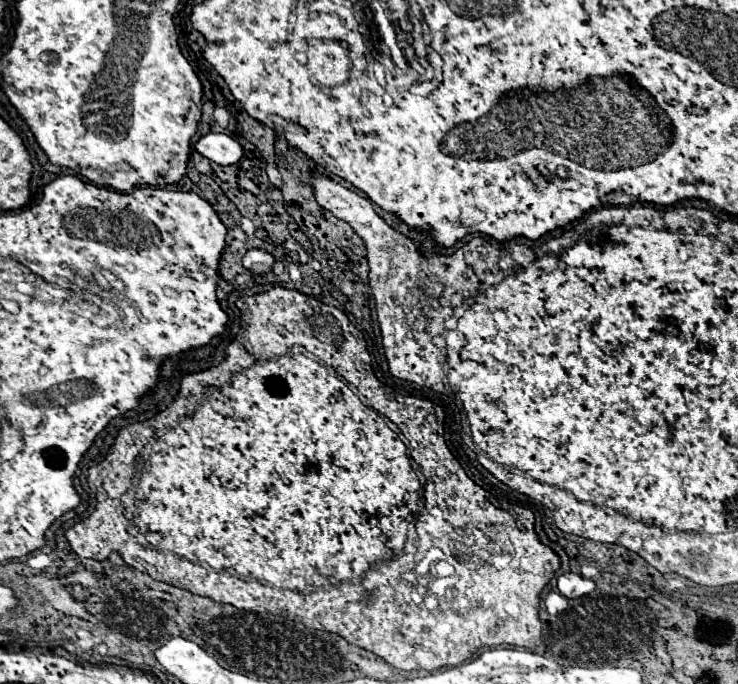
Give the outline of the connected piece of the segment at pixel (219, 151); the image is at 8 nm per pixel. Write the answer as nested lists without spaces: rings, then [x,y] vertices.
[[[206,134],[202,136],[196,146],[194,146],[202,156],[206,156],[208,160],[220,164],[220,166],[228,166],[228,164],[236,164],[242,160],[244,150],[238,144],[238,140],[234,140],[228,134]]]

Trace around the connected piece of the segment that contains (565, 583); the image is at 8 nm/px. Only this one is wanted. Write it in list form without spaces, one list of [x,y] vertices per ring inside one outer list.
[[[566,572],[558,578],[558,590],[566,598],[580,598],[580,596],[586,596],[594,590],[594,580],[588,580],[580,574],[574,574],[574,572]]]

